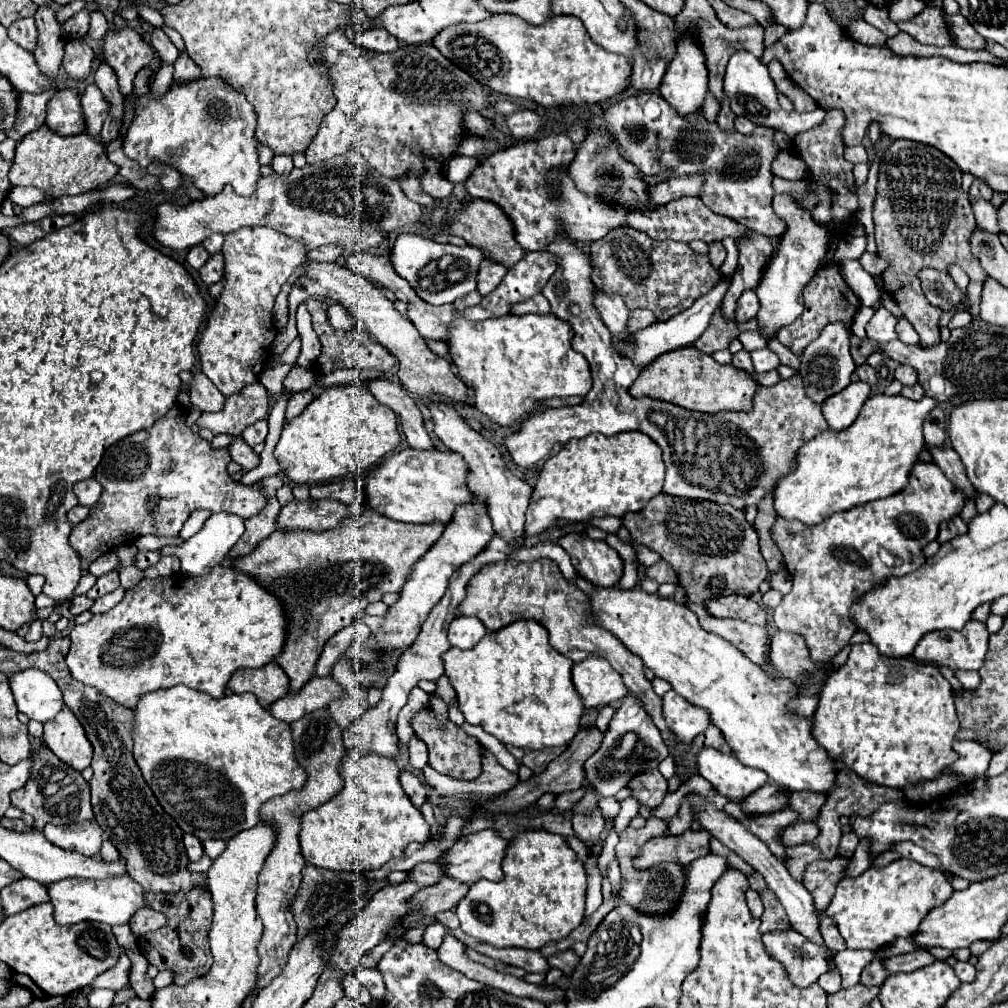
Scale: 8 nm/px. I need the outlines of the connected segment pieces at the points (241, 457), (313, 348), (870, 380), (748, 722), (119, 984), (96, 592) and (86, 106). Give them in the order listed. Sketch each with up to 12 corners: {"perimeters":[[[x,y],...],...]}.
{"perimeters":[[[240,436],[228,448],[246,472],[260,464],[260,456]],[[306,304],[298,308],[298,334],[302,350],[298,364],[308,368],[320,354]],[[870,364],[858,366],[856,374],[862,382],[874,386],[878,372]],[[596,588],[600,626],[708,710],[736,754],[698,772],[740,804],[768,776],[826,794],[836,762],[770,678],[672,598]],[[130,958],[120,962],[90,986],[118,992],[128,982]],[[116,570],[100,576],[86,596],[98,600],[100,596],[120,586]],[[96,84],[82,94],[82,114],[86,132],[98,138],[108,104]]]}

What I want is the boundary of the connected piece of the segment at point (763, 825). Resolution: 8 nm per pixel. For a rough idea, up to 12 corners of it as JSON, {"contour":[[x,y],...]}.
{"contour":[[726,804],[726,814],[740,820],[782,858],[776,844],[778,828],[798,820],[796,812],[748,814],[738,804]]}

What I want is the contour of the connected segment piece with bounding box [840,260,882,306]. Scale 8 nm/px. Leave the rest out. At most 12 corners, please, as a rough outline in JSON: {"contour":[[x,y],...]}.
{"contour":[[858,260],[840,264],[862,306],[876,306],[882,292]]}

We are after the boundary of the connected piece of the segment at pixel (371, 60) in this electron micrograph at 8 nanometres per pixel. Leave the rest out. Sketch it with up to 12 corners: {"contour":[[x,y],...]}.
{"contour":[[324,38],[338,102],[306,150],[356,148],[452,194],[444,162],[484,86],[432,44]]}

